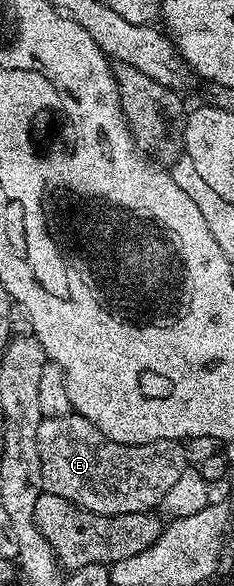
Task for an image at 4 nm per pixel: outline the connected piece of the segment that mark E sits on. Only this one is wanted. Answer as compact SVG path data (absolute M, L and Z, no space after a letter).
M74 413L43 418L37 429L44 492L65 497L65 501L98 515L128 515L158 508L165 493L189 466L183 447L177 439L162 439L140 447L114 443L85 417Z

